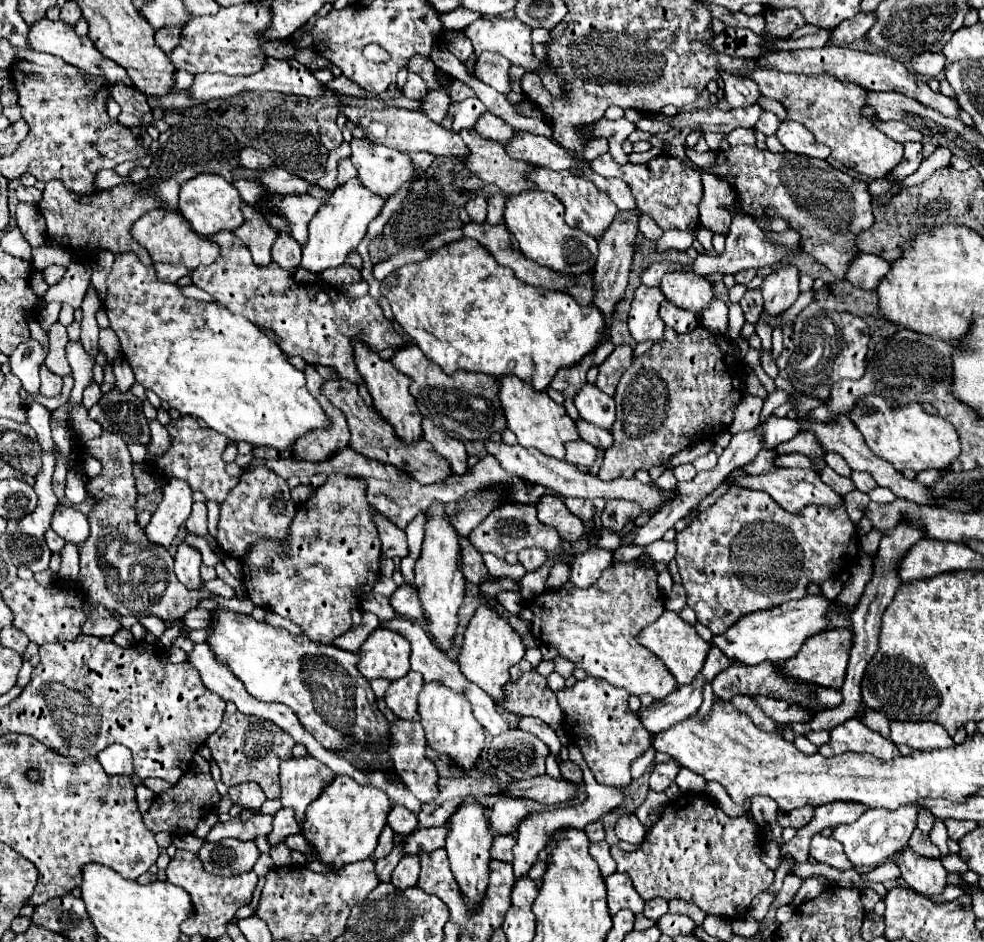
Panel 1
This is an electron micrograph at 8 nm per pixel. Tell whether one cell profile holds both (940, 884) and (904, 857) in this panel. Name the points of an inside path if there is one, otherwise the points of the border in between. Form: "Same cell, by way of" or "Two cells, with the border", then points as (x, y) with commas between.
Same cell, by way of (937, 872), (922, 871)

